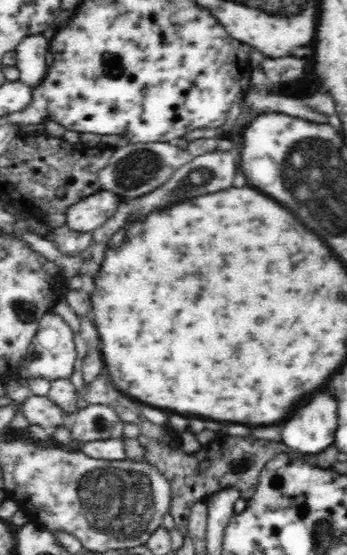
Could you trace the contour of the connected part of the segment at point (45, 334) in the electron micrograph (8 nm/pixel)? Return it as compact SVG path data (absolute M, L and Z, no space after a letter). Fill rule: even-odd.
M50 311L43 315L37 327L36 334L33 335L29 357L20 367L19 373L17 373L18 377L27 380L33 379L33 377L42 377L50 382L55 379L70 379L75 371L74 363L78 358L73 331L59 315L50 313Z

